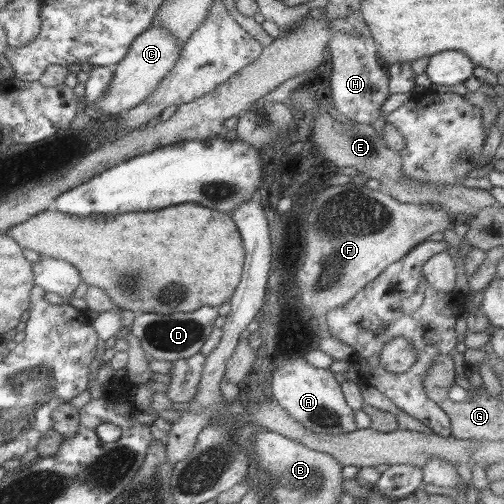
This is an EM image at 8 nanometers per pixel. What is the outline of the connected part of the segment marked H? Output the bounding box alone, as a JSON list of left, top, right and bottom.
[328,32,390,124]

